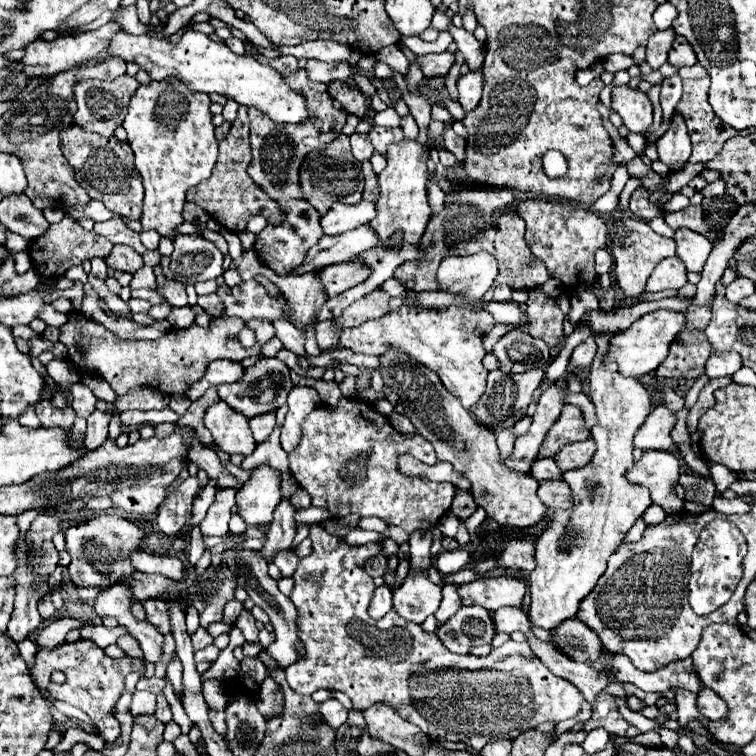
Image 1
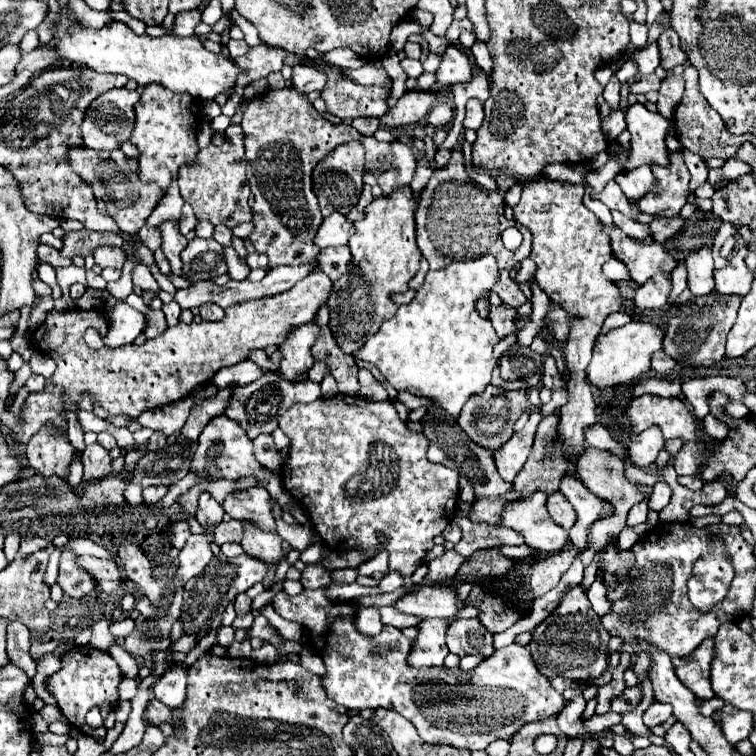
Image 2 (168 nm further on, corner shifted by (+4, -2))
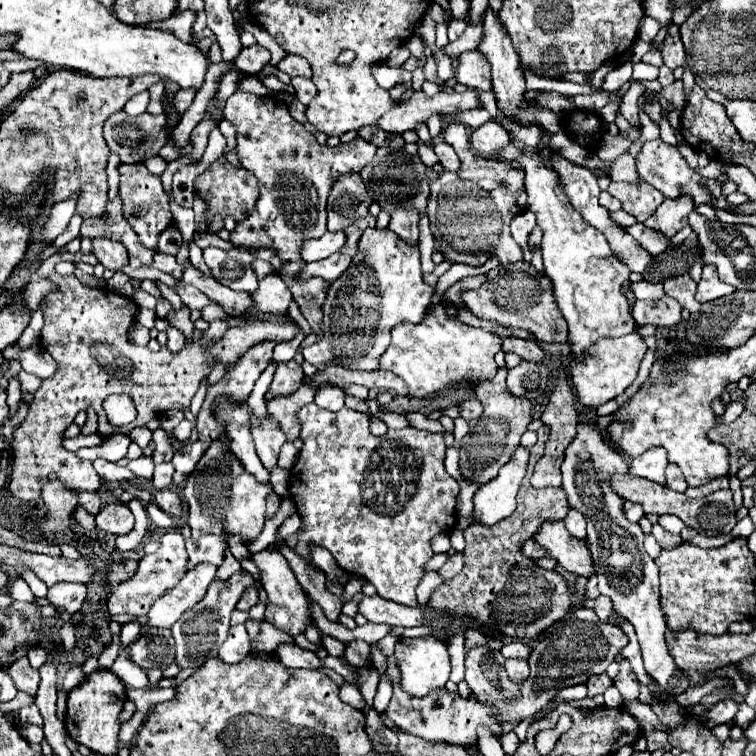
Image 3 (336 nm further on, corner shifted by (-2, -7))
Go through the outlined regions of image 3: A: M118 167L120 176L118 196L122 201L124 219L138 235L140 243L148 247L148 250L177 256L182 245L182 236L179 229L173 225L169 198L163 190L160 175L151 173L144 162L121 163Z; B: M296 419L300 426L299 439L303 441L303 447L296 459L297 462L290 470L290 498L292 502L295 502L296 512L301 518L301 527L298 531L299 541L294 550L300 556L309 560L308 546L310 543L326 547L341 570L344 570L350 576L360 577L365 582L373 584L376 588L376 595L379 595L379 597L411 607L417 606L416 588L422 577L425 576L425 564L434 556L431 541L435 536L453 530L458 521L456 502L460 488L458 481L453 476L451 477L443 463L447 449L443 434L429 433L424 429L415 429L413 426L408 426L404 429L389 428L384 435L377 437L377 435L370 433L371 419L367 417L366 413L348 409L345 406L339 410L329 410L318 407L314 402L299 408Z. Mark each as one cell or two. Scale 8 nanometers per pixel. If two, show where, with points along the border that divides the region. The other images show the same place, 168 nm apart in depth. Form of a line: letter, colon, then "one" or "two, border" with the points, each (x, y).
A: two, border (172, 225), (158, 235), (156, 249)
B: one

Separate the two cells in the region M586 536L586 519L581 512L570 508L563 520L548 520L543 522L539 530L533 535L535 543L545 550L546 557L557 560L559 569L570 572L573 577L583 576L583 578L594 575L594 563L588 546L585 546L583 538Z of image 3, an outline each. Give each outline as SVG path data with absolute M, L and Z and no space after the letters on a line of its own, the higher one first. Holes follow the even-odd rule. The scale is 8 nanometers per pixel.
M570 508L562 521L567 531L569 531L572 536L575 536L575 538L583 539L586 536L586 519L581 512Z
M562 520L543 522L532 539L545 550L546 557L557 560L559 569L570 572L573 577L594 575L594 563L588 546L582 539L572 536Z

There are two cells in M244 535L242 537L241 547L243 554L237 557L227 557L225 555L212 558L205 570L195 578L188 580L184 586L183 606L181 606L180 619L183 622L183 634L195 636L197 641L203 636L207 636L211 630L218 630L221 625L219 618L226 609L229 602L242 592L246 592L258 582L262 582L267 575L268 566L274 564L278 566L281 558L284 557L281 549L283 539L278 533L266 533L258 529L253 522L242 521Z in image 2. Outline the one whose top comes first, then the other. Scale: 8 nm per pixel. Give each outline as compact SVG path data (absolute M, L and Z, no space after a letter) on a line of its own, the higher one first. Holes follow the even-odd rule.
M242 521L242 529L244 535L240 545L244 554L257 558L257 561L263 562L266 566L272 564L278 566L281 558L284 557L281 549L284 540L278 536L278 533L262 532L257 525L248 521Z
M240 554L237 557L227 557L225 555L212 558L205 570L195 578L188 580L184 586L183 606L181 606L180 619L183 622L183 634L195 636L197 641L203 636L207 636L211 630L218 630L221 625L219 618L226 609L229 602L242 592L246 592L258 582L262 582L267 575L268 566L257 561L247 554Z

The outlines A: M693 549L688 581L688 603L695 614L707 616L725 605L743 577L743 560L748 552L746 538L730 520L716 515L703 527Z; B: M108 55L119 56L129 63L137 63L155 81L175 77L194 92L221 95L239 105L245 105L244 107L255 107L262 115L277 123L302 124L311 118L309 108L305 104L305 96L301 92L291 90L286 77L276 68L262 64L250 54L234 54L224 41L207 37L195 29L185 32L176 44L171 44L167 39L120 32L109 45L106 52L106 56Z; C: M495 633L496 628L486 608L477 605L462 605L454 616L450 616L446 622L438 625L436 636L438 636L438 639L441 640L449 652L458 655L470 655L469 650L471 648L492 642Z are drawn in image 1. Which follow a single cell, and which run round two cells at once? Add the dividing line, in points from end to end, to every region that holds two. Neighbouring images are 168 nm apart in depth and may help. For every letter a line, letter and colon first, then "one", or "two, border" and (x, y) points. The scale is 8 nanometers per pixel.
A: one
B: one
C: one

